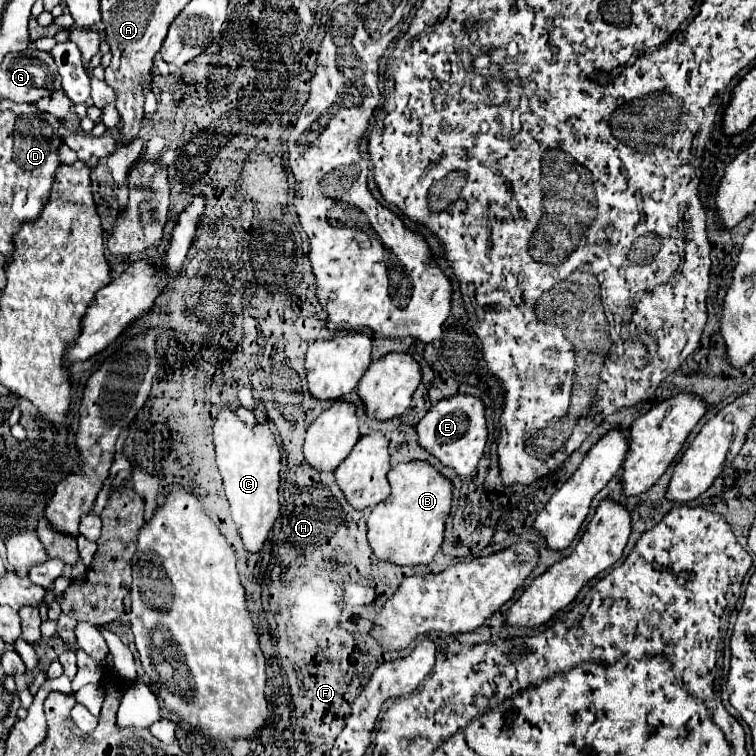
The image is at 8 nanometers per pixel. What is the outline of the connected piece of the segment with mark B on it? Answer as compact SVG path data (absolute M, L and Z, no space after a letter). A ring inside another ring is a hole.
M403 462L387 474L391 494L367 518L367 540L373 554L395 566L431 566L443 544L445 520L451 510L451 482L427 462Z

